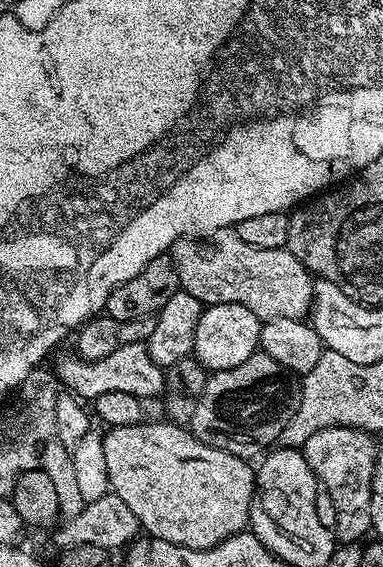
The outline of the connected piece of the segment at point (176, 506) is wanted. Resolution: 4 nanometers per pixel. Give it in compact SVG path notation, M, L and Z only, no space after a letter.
M142 421L126 427L109 427L104 432L103 452L112 494L120 497L131 508L131 513L135 513L141 522L141 531L146 536L171 541L187 549L211 549L227 537L246 530L255 490L254 468L237 455L200 443L188 426L164 422Z

